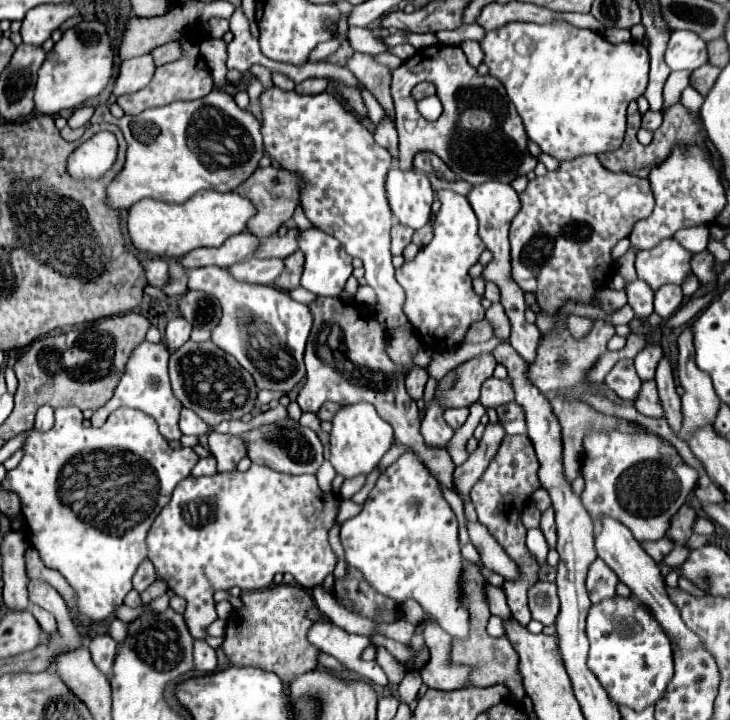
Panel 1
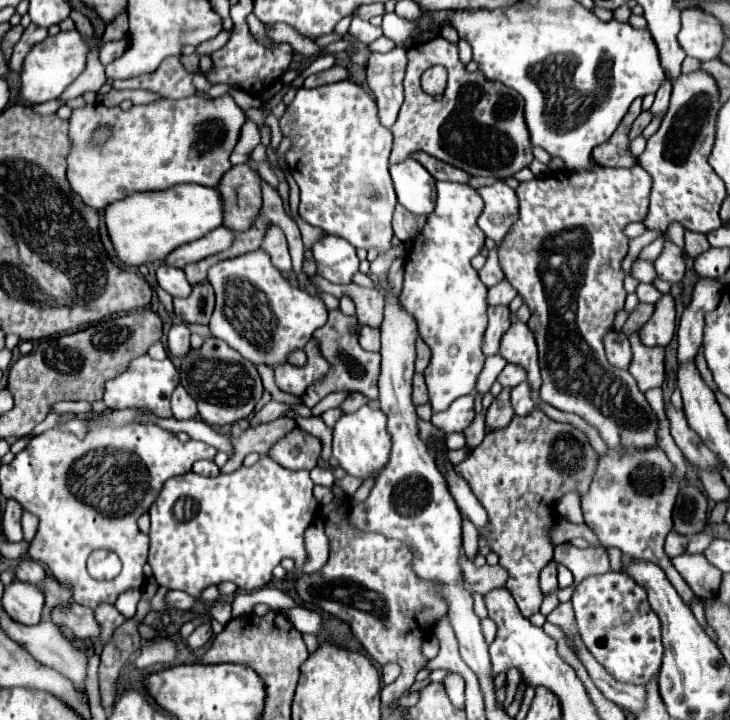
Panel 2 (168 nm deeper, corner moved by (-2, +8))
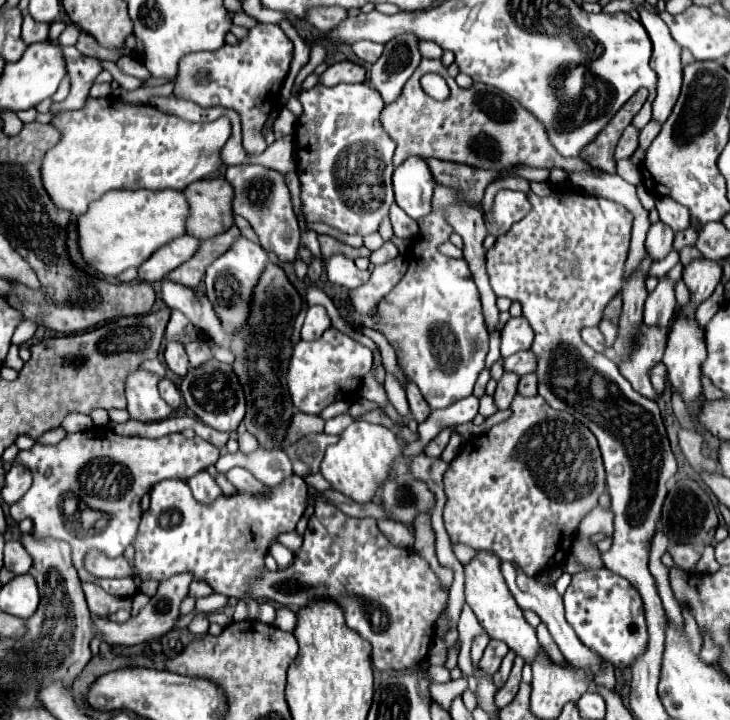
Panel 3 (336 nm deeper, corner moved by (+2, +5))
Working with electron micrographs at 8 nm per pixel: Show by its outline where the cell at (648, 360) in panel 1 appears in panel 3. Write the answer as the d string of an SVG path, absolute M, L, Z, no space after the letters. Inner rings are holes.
M679 262L665 274L665 278L657 284L657 288L649 292L645 300L645 316L643 316L643 322L647 322L649 326L653 324L669 326L669 320L673 318L675 308L677 308L675 284L681 278L681 270L683 270L683 264Z

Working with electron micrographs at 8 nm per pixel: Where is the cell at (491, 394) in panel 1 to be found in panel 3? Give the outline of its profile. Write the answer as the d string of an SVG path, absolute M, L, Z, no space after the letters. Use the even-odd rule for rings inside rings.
M521 350L519 354L513 354L511 358L507 358L503 366L505 370L525 376L529 372L535 372L535 354L531 354L531 350Z

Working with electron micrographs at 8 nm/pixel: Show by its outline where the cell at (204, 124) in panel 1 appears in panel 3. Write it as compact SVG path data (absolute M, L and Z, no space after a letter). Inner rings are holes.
M89 96L83 108L57 114L53 116L51 124L61 130L61 140L57 142L55 148L51 148L43 156L41 166L43 188L47 190L49 198L55 200L55 206L71 212L73 216L85 214L89 204L109 190L139 190L139 188L185 190L191 182L207 178L209 174L217 172L217 168L221 166L219 150L223 148L223 142L227 142L231 134L229 118L195 124L185 122L177 116L163 114L149 104L127 104L113 96L107 98Z

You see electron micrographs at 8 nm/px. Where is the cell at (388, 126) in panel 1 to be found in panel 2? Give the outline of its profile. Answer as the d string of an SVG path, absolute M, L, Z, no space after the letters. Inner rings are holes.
M395 47L385 55L371 53L367 63L367 85L375 95L379 107L379 121L383 127L391 127L403 103L403 77L407 65L407 49Z

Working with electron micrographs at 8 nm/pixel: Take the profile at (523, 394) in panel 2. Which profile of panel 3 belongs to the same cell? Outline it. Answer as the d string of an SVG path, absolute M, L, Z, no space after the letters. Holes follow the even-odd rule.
M535 372L521 376L521 380L519 380L519 394L523 394L523 396L535 396L537 394L535 382L537 382Z

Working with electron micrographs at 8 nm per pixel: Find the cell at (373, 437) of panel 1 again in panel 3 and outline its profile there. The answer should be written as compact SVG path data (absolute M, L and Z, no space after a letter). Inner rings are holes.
M355 420L343 434L341 440L333 446L327 448L325 458L321 462L321 474L327 482L331 482L333 490L345 494L353 502L371 502L379 482L387 478L395 458L401 454L401 446L397 436L381 426L381 424L371 424L365 420Z

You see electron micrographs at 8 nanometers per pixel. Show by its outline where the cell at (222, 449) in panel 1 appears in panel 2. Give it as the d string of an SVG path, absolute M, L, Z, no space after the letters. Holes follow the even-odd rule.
M281 417L281 419L269 421L269 423L263 423L263 425L257 425L257 427L249 427L239 437L231 437L233 451L229 455L229 461L221 467L221 471L231 473L231 471L239 469L245 455L249 455L253 451L267 453L269 447L293 427L295 427L295 419Z

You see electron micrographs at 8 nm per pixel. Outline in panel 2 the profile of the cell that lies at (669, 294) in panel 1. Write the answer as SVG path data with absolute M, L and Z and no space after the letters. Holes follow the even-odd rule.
M667 243L663 253L655 261L655 269L659 279L669 283L679 283L685 275L685 261L681 257L681 249L675 243Z

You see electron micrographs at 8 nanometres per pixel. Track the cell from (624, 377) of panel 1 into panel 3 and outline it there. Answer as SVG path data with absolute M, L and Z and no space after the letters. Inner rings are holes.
M593 326L593 328L583 328L583 330L581 330L581 338L583 338L583 342L587 342L593 350L597 350L597 352L603 352L603 350L605 350L603 334L599 332L597 326Z

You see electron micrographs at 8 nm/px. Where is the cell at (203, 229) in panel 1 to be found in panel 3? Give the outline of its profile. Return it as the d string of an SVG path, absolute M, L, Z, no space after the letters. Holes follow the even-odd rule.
M111 190L103 198L91 202L89 210L77 218L79 252L89 268L93 268L103 278L115 278L127 268L141 266L157 248L185 234L185 220L189 214L189 204L179 190Z

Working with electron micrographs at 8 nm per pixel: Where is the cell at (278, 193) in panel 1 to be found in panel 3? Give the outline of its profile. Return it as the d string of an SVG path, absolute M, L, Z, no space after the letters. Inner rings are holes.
M205 178L193 182L183 192L191 204L191 218L187 218L187 234L207 240L223 234L233 224L233 188L223 178Z

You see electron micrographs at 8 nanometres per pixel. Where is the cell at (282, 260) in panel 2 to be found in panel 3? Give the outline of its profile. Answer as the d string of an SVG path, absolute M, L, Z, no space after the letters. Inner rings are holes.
M239 164L239 166L229 166L225 178L235 190L233 212L249 220L265 250L275 252L281 258L281 262L293 262L301 242L301 228L293 212L291 192L287 188L285 174L279 174L277 170L267 170L265 166Z

